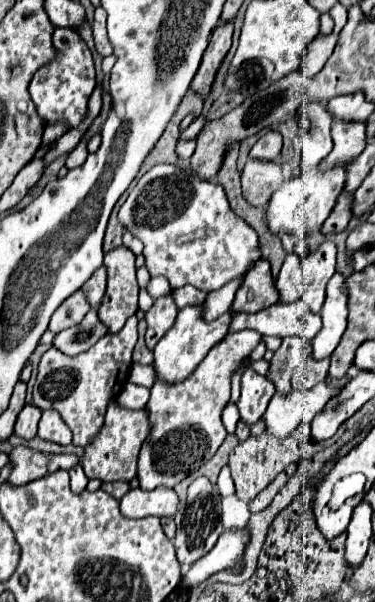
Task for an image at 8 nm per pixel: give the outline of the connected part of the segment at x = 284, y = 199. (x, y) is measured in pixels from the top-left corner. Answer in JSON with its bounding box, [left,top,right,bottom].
[268,166,346,236]

